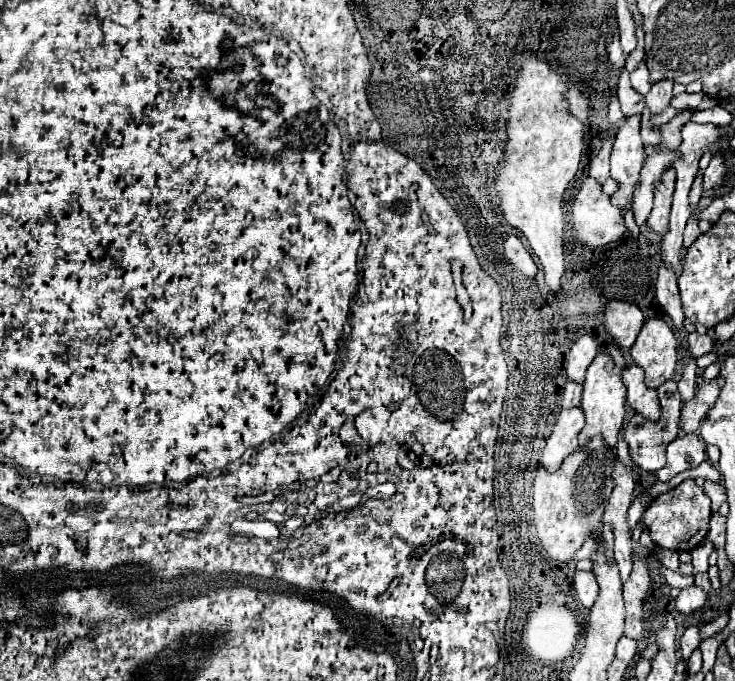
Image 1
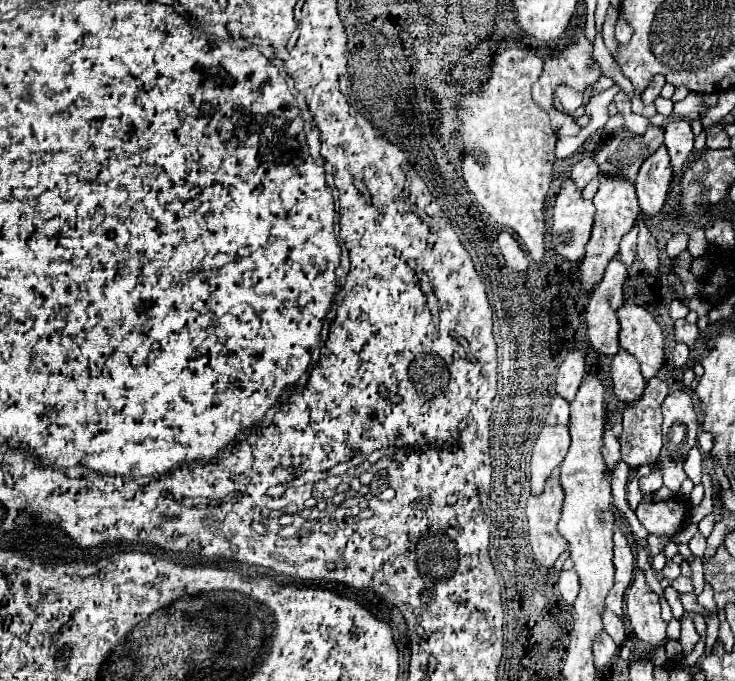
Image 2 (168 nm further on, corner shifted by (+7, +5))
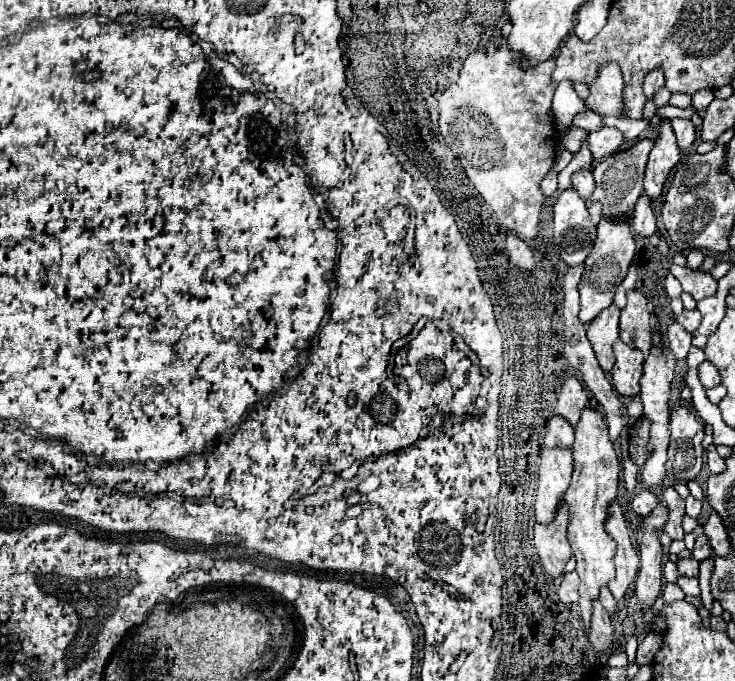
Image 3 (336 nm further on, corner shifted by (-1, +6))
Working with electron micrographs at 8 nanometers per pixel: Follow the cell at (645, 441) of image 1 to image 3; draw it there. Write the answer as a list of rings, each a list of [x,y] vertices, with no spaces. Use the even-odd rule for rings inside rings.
[[[640,417],[636,425],[630,429],[630,459],[642,469],[646,459],[650,457],[648,441],[650,441],[650,421],[646,417]]]

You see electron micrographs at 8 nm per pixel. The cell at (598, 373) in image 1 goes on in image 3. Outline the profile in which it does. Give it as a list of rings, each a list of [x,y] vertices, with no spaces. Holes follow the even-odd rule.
[[[586,407],[576,425],[576,441],[572,445],[574,451],[574,471],[572,481],[566,491],[566,503],[570,509],[568,523],[568,541],[576,557],[576,573],[580,575],[580,609],[584,631],[590,627],[594,601],[600,595],[600,587],[608,585],[614,579],[614,555],[616,541],[606,533],[604,523],[608,519],[608,509],[616,501],[618,495],[618,475],[620,461],[608,439],[608,425],[602,413],[596,407]]]

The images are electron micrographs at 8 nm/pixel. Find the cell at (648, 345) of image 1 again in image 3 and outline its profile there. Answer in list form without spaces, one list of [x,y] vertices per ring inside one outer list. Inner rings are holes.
[[[628,291],[626,293],[628,303],[620,313],[620,339],[636,347],[638,351],[644,353],[644,357],[650,355],[652,349],[652,313],[646,305],[646,297],[638,291]]]

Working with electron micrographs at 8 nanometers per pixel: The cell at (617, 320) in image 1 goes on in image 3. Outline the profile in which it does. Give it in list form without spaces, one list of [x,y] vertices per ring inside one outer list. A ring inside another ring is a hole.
[[[610,305],[588,325],[588,339],[604,371],[610,371],[614,365],[612,345],[618,341],[618,317],[620,317],[620,309],[616,305]]]

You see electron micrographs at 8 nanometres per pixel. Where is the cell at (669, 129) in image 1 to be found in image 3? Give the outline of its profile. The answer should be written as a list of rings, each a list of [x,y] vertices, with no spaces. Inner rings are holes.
[[[644,137],[644,139],[638,139],[632,147],[620,149],[620,151],[612,153],[610,157],[606,157],[604,161],[596,163],[596,167],[594,167],[596,189],[592,193],[592,201],[602,203],[604,215],[618,217],[620,213],[632,213],[634,211],[634,205],[642,193],[642,179],[644,179],[646,161],[648,161],[652,147],[654,147],[654,139]]]

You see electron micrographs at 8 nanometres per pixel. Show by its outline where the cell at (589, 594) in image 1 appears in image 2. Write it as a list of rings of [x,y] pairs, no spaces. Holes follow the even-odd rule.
[[[574,570],[568,572],[560,572],[558,576],[558,590],[562,594],[562,598],[572,604],[576,600],[576,594],[580,590],[580,582],[578,582],[578,574]]]

